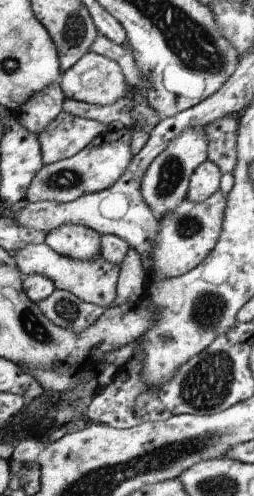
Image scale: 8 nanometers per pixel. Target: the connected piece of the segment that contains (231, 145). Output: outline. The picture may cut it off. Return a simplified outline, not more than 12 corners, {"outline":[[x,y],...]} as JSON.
{"outline":[[238,119],[206,124],[208,155],[221,174],[237,164]]}

